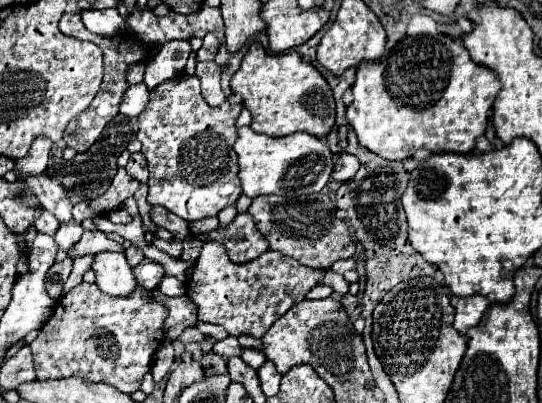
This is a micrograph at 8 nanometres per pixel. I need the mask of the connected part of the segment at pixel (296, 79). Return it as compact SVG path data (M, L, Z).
M253 42L241 68L231 78L231 90L243 98L243 104L253 114L251 128L259 134L289 136L307 132L323 138L335 126L335 98L327 80L313 64L303 62L295 50L267 54L259 42Z

